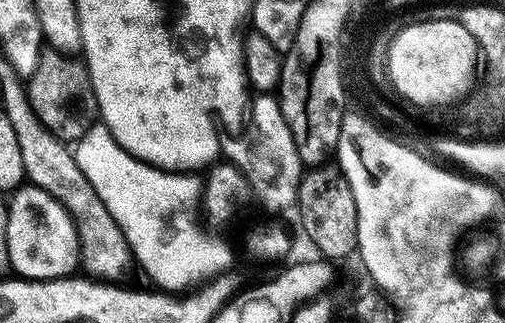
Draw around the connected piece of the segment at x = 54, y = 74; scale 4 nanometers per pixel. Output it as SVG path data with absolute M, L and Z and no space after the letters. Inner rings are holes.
M41 48L34 75L26 78L30 107L50 132L65 143L75 143L86 135L91 125L97 124L98 110L88 66L75 56L59 53L56 49Z

